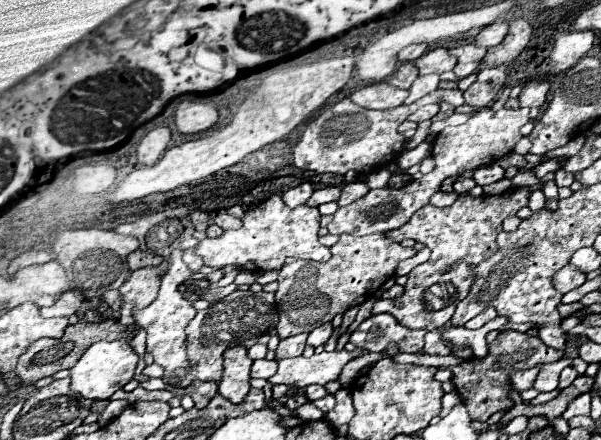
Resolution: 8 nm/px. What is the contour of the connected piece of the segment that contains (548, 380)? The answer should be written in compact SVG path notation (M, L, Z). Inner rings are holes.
M568 357L560 359L560 361L554 361L554 363L548 363L548 365L542 365L540 367L540 373L538 373L538 379L534 381L534 389L538 391L554 391L558 387L558 379L560 379L560 373L564 367L568 367L572 361Z

